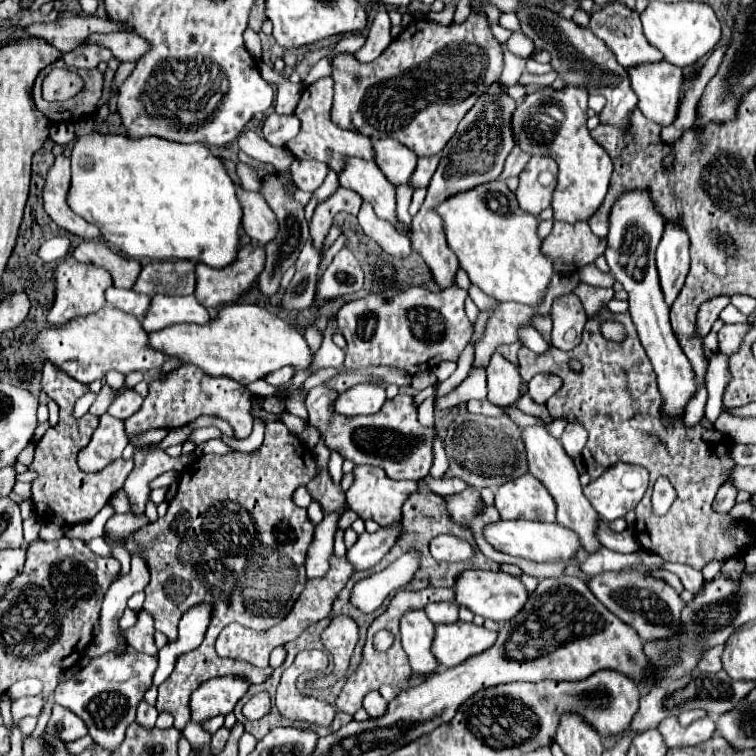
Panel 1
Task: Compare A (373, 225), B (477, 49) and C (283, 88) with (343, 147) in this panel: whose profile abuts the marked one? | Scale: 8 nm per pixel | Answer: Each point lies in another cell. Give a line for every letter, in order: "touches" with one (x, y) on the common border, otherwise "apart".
A: apart
B: touches (341, 125)
C: touches (298, 101)

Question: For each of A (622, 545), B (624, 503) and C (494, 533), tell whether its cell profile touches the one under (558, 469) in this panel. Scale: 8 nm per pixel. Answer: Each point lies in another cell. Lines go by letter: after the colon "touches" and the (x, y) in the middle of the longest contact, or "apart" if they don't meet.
A: touches (598, 535)
B: touches (590, 503)
C: touches (571, 531)

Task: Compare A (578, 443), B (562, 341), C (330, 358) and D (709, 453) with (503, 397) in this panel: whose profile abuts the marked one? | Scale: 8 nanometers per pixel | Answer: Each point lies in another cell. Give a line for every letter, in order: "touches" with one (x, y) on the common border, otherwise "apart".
A: apart
B: apart
C: apart
D: touches (520, 375)

